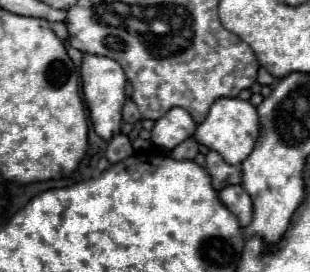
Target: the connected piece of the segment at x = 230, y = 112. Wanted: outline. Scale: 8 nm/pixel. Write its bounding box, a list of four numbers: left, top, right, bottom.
[194,99,258,165]

